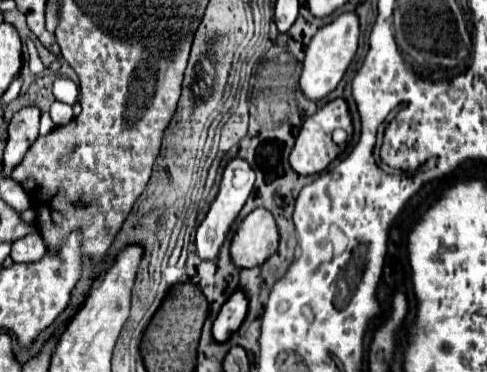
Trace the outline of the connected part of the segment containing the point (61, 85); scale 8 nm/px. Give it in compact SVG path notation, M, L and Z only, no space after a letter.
M58 78L53 83L53 94L59 101L73 105L78 98L79 87L71 79Z

